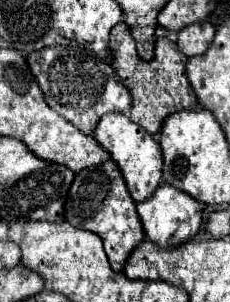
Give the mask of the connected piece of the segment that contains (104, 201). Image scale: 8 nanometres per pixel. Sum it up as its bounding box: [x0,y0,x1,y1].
[64,160,144,272]

